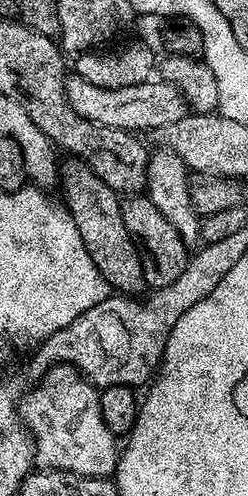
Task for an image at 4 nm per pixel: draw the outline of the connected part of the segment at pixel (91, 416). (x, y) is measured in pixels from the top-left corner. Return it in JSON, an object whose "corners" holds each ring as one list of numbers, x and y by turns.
{"corners":[[69,364,51,366,41,375,37,385,31,394,21,395,19,403,23,423,34,440,35,463,48,470,71,470,79,476,110,478,118,468,120,442,108,424,104,424,104,416,100,416,99,387,86,381,83,374]]}

